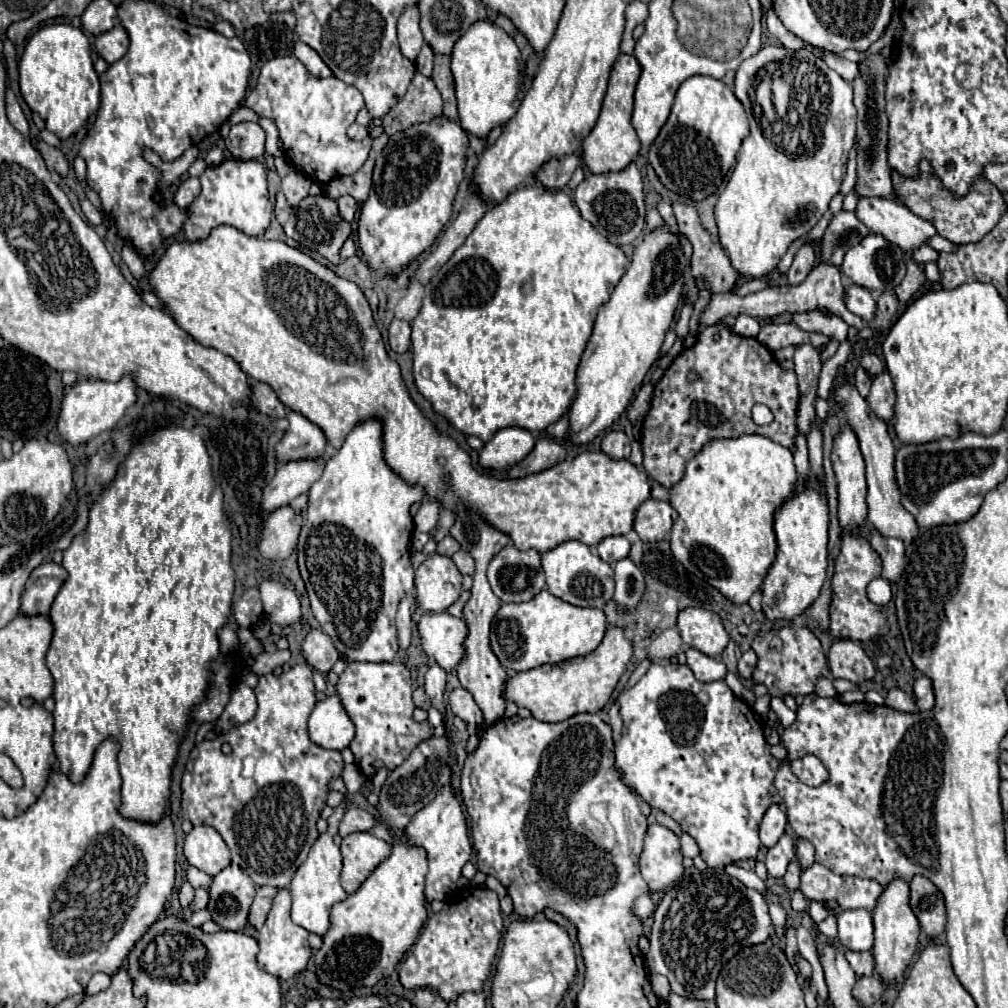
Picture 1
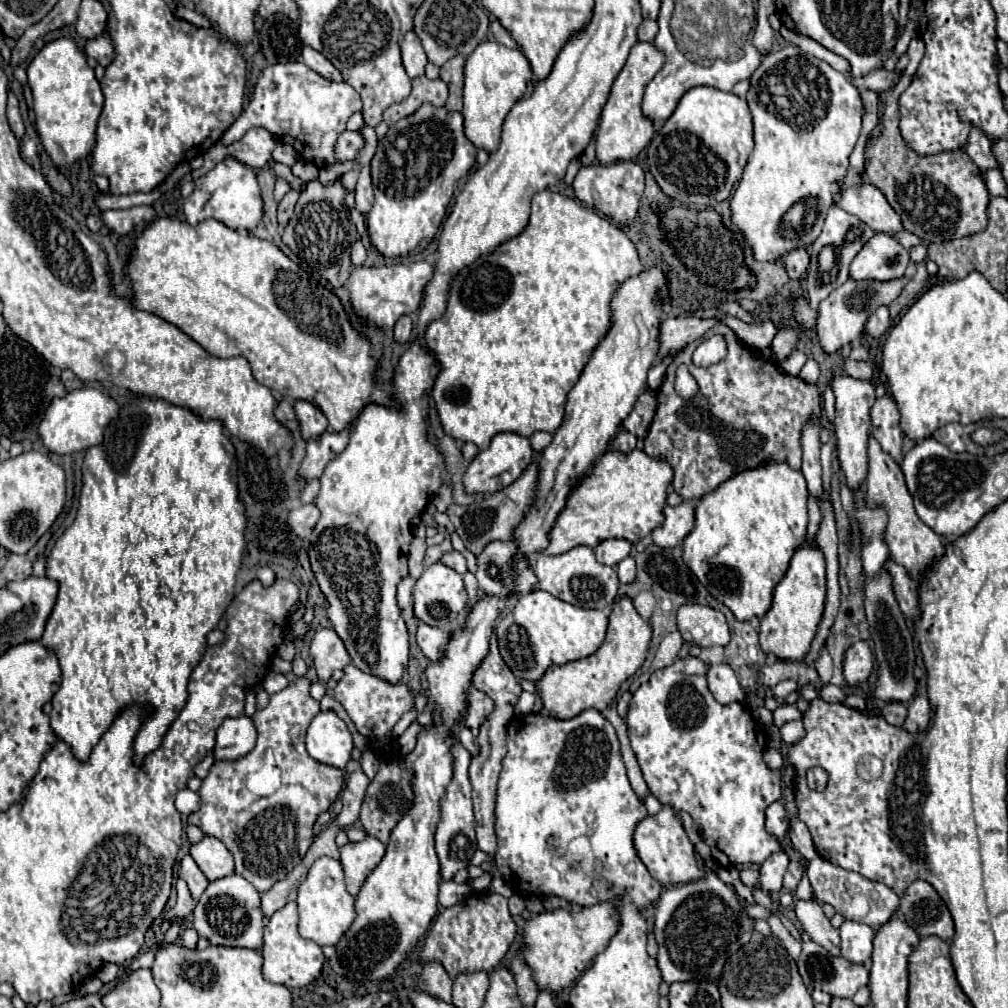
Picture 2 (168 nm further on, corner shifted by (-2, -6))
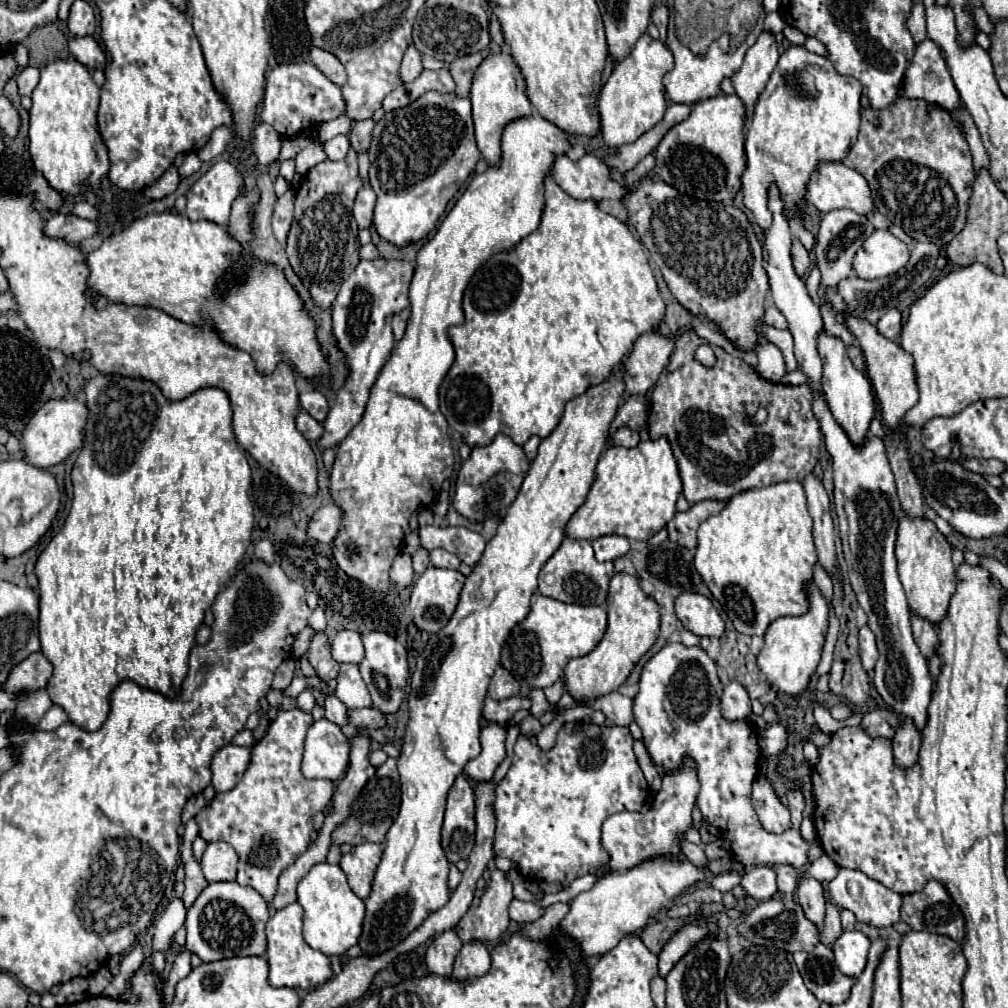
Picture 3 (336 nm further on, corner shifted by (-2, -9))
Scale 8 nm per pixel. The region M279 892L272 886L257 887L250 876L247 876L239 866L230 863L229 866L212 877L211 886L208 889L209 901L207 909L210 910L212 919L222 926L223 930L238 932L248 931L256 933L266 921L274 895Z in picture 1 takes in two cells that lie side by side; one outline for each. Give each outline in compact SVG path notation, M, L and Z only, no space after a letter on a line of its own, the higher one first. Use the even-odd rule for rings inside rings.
M229 866L212 877L207 909L223 930L247 931L247 916L257 886L239 866Z
M272 886L257 887L254 901L247 916L247 931L249 933L254 934L259 928L262 928L270 910L272 899L278 892L279 889L272 888Z

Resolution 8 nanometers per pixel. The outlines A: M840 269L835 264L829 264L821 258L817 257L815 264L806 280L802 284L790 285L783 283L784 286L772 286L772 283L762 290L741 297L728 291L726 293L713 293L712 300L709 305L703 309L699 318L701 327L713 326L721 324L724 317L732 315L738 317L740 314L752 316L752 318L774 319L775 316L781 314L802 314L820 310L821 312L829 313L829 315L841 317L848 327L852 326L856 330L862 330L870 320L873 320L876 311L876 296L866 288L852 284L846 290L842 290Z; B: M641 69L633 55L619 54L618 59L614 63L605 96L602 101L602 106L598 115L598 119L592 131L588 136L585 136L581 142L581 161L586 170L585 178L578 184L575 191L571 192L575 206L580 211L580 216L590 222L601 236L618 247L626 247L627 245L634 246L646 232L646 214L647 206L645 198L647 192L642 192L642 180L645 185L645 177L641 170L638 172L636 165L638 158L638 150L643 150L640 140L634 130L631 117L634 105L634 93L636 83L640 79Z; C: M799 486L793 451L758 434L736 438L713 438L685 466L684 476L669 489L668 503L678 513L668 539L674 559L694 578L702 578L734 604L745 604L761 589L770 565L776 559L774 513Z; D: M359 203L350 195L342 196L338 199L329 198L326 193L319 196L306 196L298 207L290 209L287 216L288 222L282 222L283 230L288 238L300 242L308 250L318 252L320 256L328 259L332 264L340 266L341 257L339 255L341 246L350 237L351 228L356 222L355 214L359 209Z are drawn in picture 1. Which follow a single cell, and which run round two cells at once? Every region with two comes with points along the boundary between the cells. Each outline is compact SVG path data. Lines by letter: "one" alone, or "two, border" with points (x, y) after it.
A: two, border (843, 291), (841, 293), (843, 303), (866, 323)
B: two, border (635, 161), (633, 160), (622, 169), (616, 171), (586, 172)
C: one
D: two, border (337, 199), (336, 204), (339, 215), (345, 221), (352, 224)

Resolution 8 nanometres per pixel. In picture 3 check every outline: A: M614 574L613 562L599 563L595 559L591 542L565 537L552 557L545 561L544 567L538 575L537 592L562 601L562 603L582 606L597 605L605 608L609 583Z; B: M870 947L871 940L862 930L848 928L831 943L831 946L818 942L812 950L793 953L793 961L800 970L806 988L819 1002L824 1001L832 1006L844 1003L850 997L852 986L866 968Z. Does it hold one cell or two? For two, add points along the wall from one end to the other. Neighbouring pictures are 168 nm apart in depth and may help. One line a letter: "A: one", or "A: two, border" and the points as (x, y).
A: one
B: two, border (831, 946), (835, 964), (845, 974), (856, 978)

